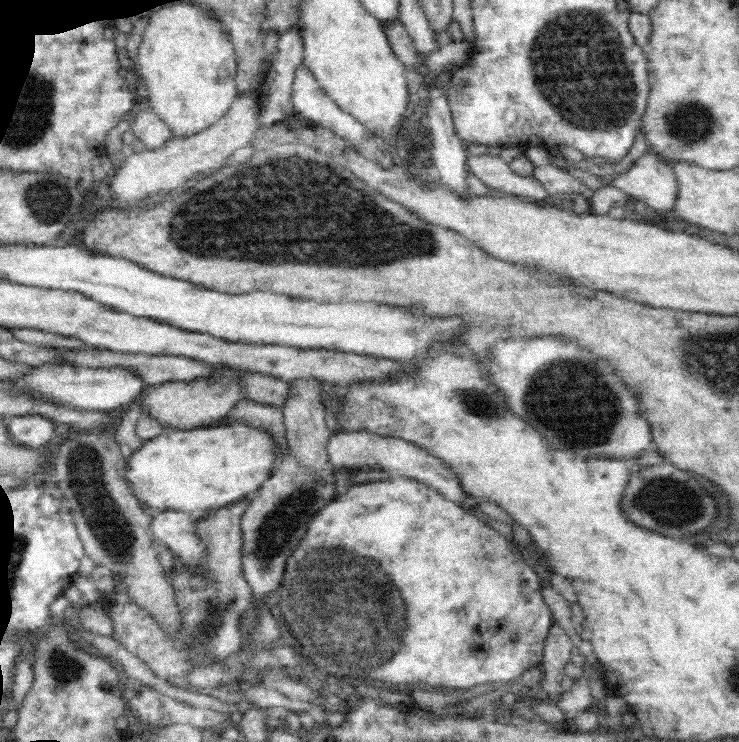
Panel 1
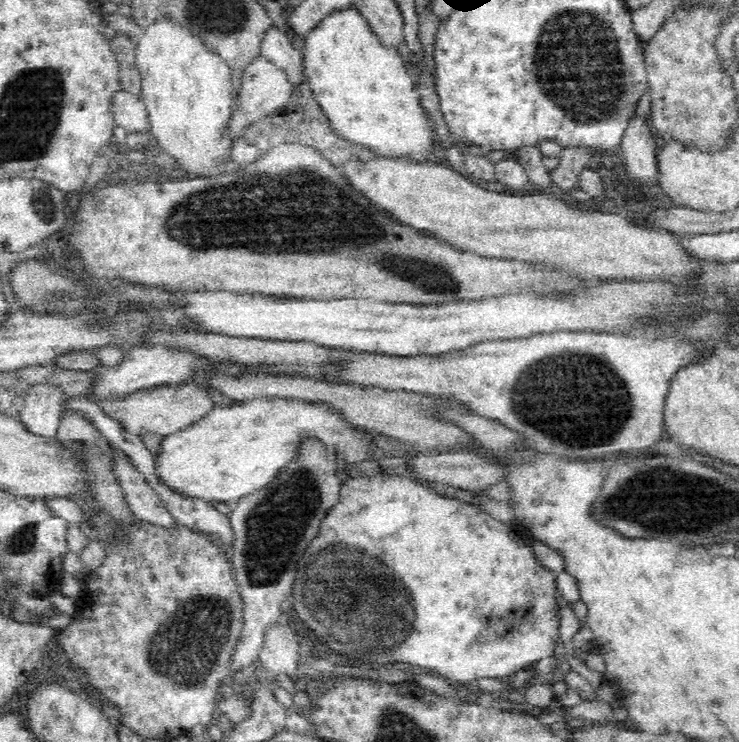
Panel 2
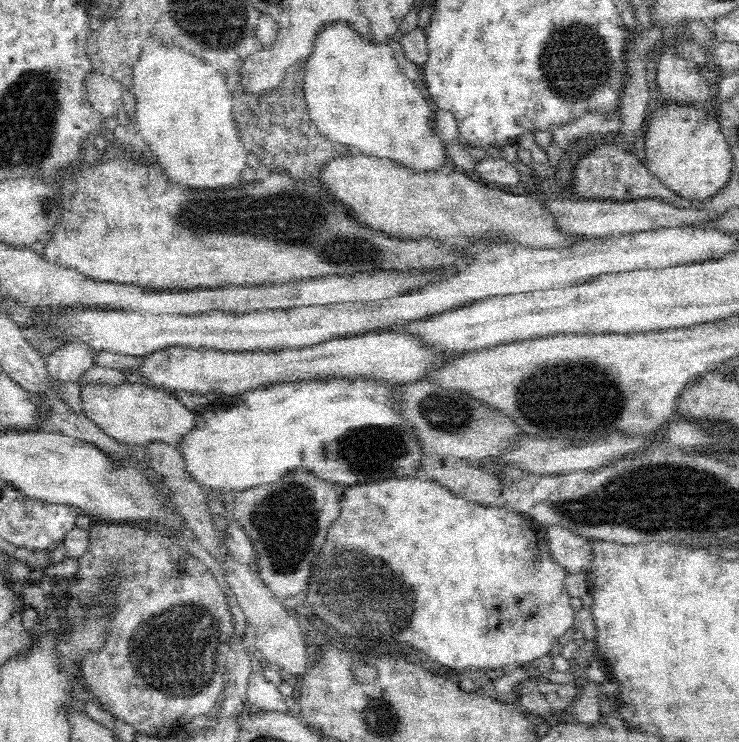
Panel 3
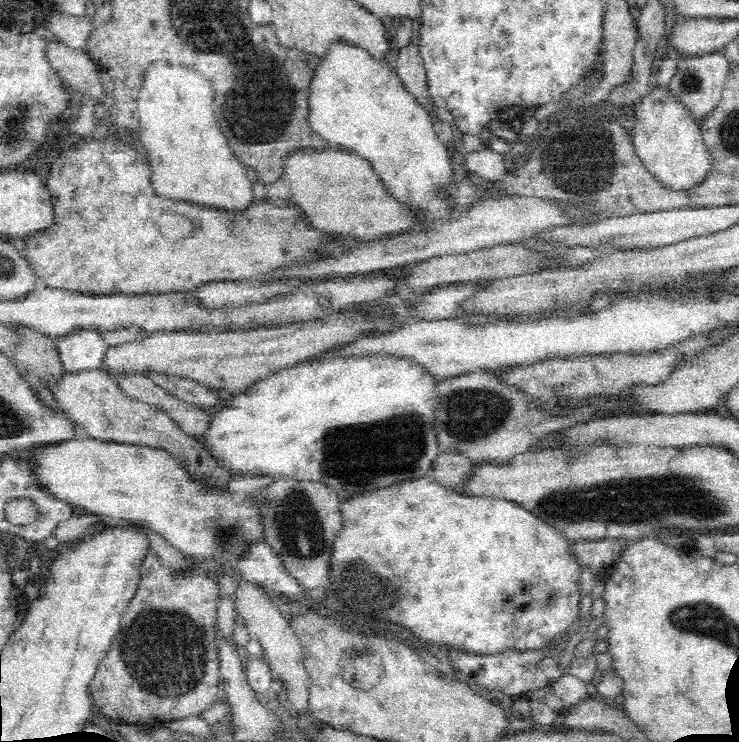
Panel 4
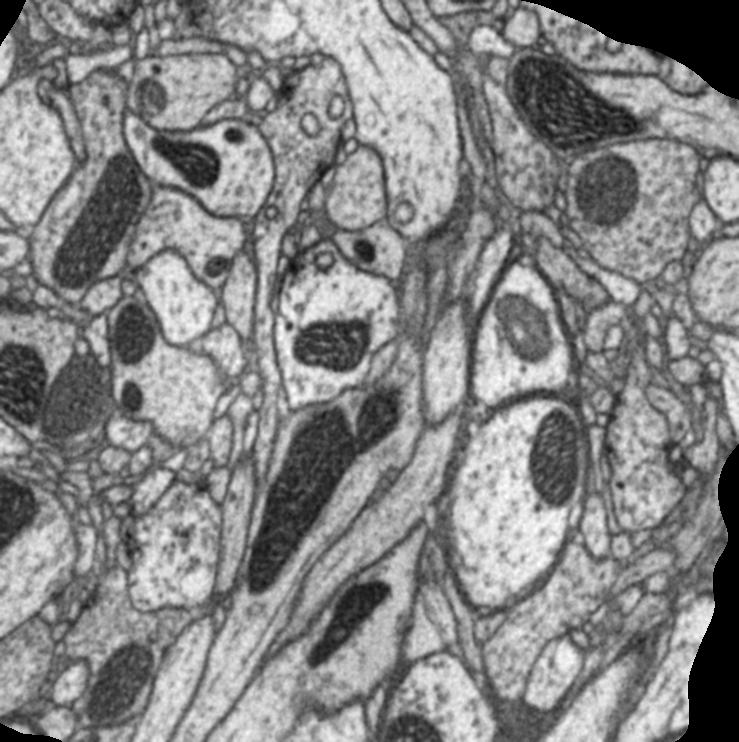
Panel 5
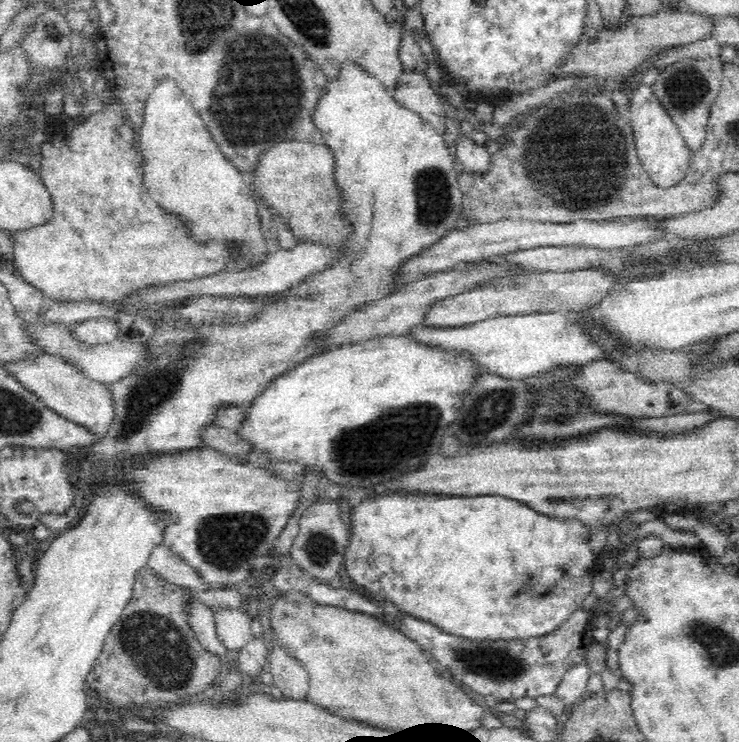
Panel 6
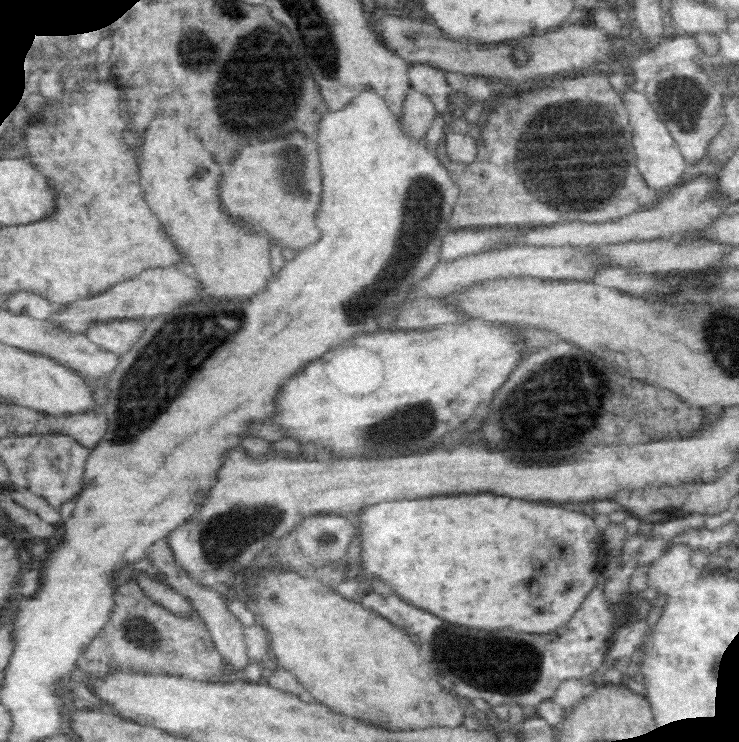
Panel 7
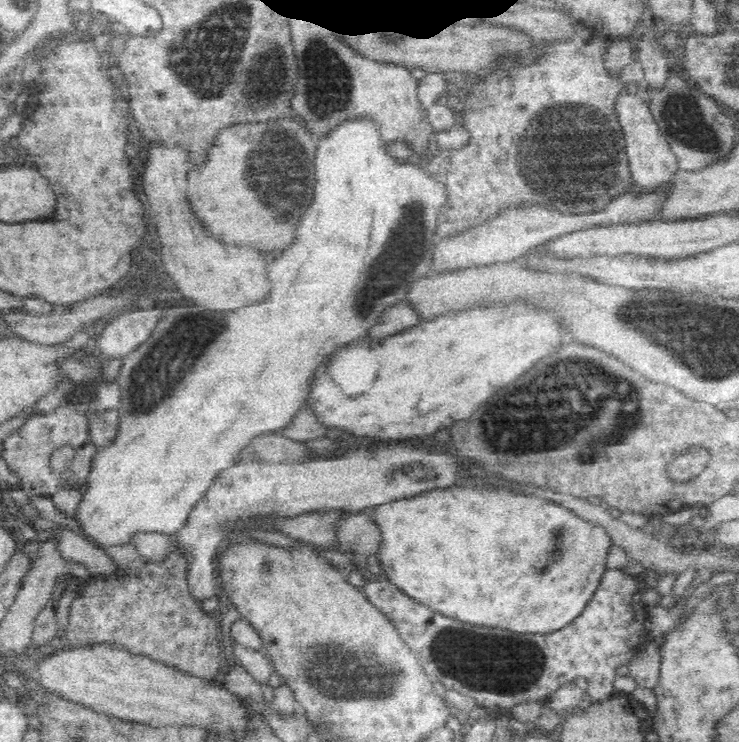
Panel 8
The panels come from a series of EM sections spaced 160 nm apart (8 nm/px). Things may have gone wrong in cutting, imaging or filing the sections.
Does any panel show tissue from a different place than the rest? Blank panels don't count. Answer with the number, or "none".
5

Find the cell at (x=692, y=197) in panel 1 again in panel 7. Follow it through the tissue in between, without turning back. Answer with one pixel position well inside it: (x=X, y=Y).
(x=657, y=158)

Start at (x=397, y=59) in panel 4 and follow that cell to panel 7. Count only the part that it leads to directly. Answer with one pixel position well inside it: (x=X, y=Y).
(x=420, y=112)

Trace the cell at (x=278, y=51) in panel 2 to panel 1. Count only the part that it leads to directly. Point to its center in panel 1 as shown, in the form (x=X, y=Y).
(x=309, y=100)

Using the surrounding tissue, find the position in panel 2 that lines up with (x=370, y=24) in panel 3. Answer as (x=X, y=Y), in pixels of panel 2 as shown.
(x=370, y=24)

